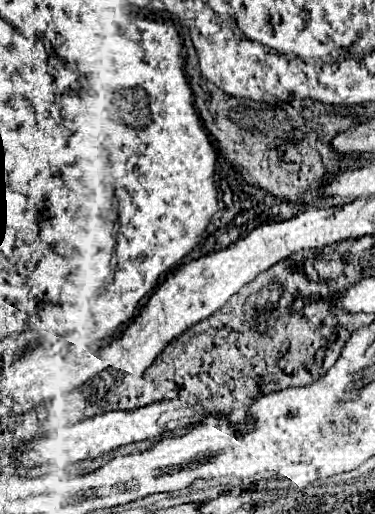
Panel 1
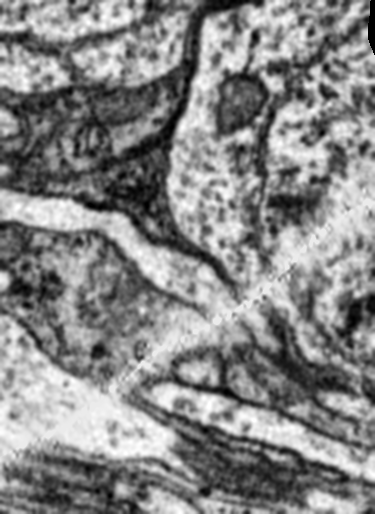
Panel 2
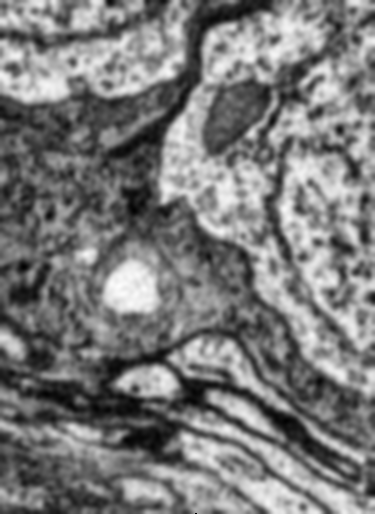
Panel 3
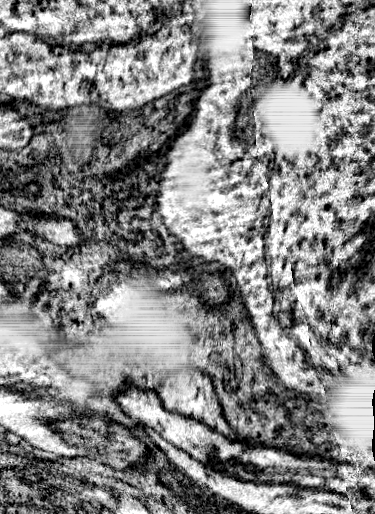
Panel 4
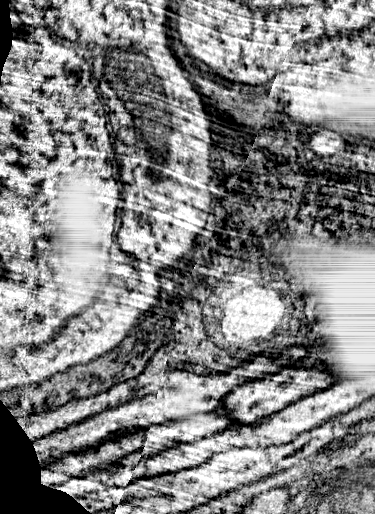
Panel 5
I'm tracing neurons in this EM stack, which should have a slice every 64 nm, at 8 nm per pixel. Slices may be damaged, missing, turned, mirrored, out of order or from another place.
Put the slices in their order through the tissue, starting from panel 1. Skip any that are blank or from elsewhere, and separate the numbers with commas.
1, 2, 4, 3, 5

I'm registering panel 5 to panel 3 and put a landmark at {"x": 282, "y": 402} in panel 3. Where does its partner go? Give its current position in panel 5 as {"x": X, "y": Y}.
{"x": 117, "y": 394}

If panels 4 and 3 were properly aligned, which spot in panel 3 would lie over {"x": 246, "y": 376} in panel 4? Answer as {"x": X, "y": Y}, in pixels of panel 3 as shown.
{"x": 274, "y": 343}

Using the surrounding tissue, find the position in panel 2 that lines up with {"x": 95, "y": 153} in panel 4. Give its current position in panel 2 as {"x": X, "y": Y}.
{"x": 100, "y": 133}

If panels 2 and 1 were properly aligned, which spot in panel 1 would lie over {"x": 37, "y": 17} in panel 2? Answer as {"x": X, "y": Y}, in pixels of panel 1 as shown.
{"x": 334, "y": 30}

